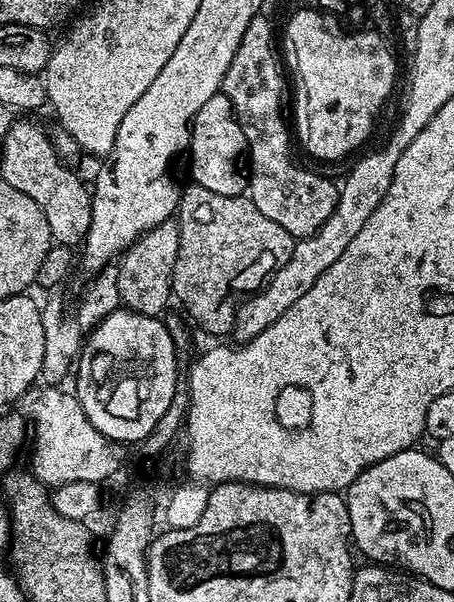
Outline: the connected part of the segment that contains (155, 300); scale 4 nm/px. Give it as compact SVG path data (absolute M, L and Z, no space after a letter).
M167 221L139 235L131 247L122 252L117 269L118 288L122 298L121 306L125 310L157 316L161 316L167 310L165 307L172 303L174 266L179 249L178 224L174 221Z

